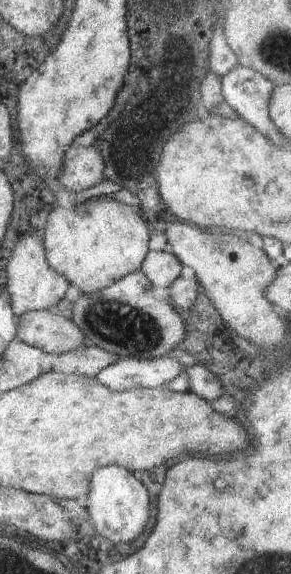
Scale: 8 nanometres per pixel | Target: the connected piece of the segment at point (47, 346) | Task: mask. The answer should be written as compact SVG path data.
M33 310L18 318L16 326L16 336L21 342L52 355L75 352L89 344L83 332L63 313Z

